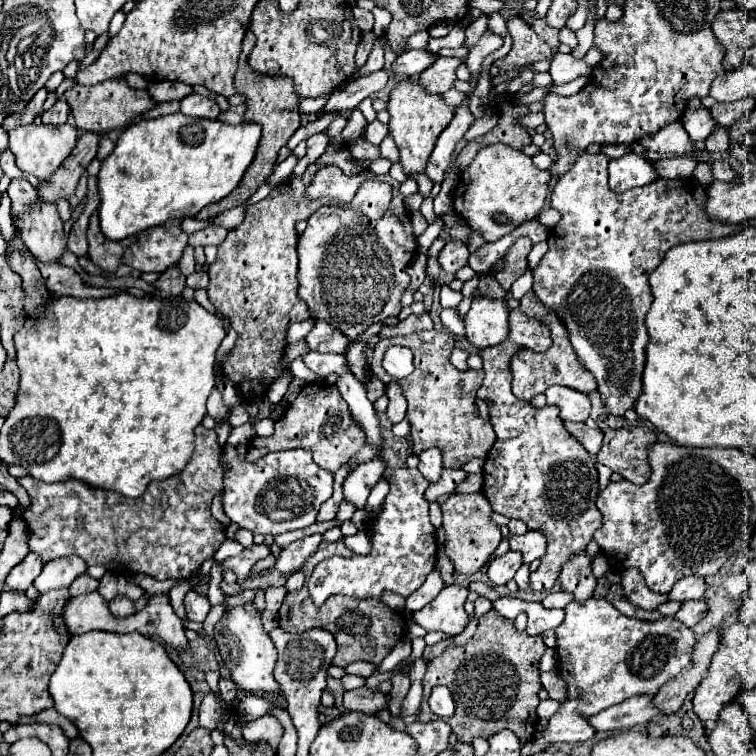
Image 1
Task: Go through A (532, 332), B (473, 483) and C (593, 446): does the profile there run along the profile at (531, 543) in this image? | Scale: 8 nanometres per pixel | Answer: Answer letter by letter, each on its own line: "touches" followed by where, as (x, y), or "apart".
A: touches (545, 539)
B: apart
C: apart

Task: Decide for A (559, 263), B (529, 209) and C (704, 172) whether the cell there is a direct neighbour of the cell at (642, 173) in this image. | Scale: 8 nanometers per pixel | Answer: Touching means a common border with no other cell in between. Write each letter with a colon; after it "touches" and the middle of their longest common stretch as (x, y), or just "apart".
A: touches (626, 189)
B: apart
C: apart

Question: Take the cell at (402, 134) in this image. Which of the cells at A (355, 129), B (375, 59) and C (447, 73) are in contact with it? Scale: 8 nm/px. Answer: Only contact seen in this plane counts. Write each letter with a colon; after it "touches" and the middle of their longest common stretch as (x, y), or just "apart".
A: apart
B: apart
C: touches (425, 88)

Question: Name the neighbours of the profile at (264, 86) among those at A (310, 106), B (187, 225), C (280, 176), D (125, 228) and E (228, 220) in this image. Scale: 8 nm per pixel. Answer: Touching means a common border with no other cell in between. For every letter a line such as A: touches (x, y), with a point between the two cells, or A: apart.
A: touches (298, 112)
B: touches (202, 220)
C: touches (270, 173)
D: touches (245, 170)
E: touches (227, 210)

